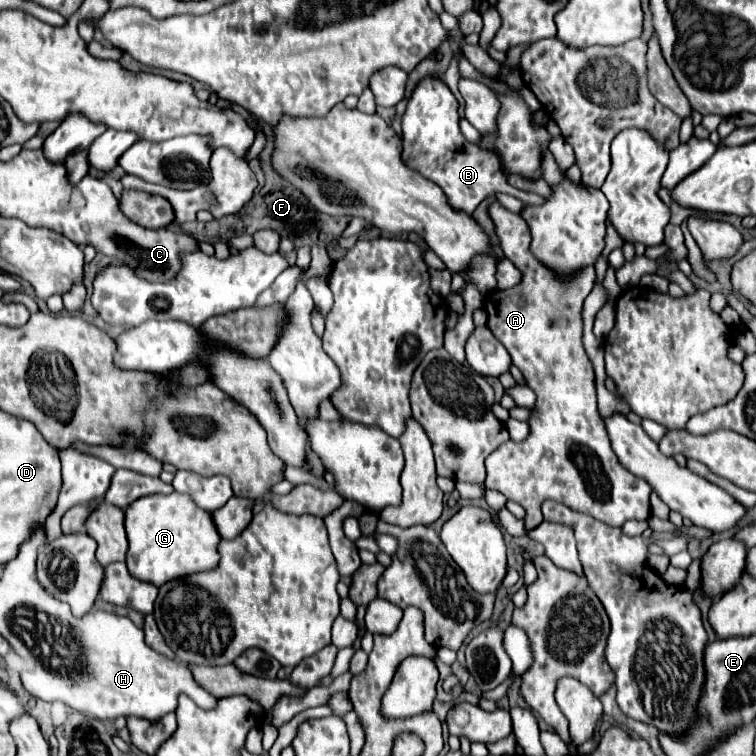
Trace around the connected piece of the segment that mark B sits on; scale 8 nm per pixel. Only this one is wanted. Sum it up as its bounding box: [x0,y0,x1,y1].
[403,76,543,216]

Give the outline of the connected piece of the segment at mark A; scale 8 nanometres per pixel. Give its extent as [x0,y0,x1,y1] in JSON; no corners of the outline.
[485,200,651,530]

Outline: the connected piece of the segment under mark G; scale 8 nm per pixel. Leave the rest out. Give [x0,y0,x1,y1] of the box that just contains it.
[125,494,221,586]

